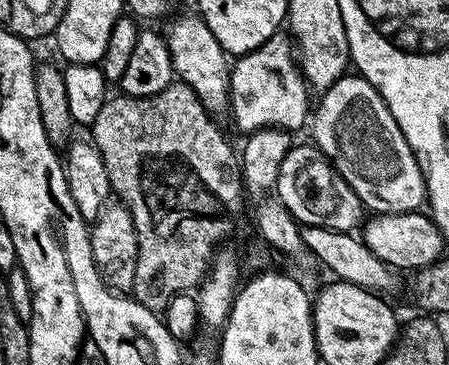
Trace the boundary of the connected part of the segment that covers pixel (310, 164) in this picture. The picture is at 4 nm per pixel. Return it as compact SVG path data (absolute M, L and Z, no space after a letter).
M293 145L282 162L274 189L277 201L291 213L297 223L323 227L332 231L355 231L365 219L366 209L354 190L333 168L315 145Z

